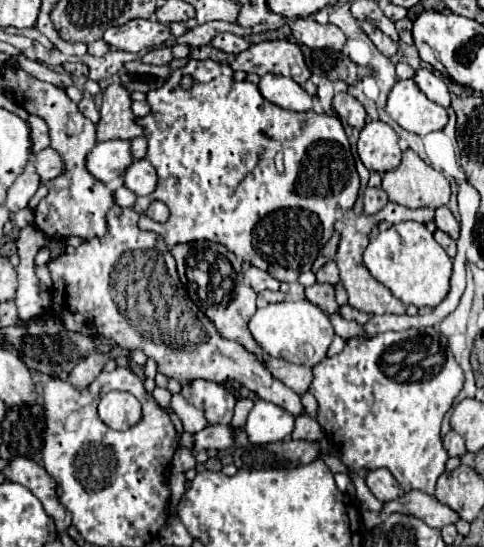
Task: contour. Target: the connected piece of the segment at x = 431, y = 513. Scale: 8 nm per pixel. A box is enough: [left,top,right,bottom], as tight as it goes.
[382,492,460,528]

